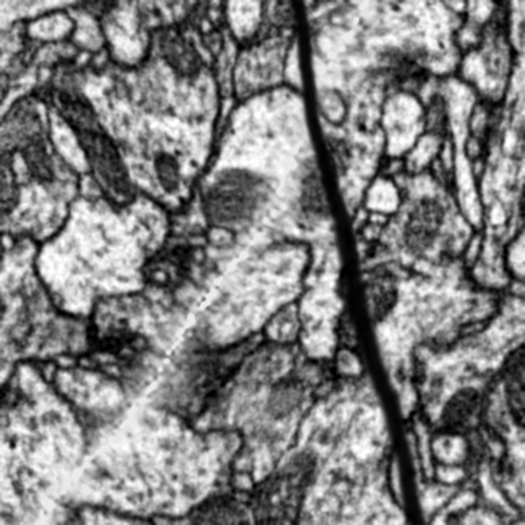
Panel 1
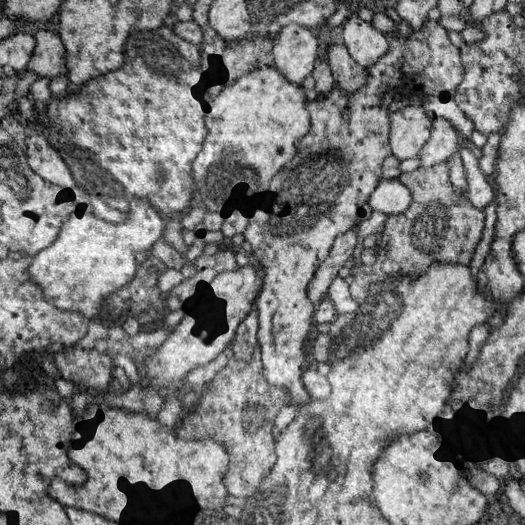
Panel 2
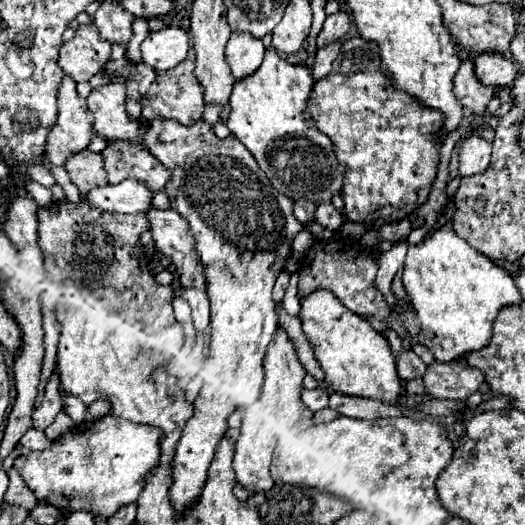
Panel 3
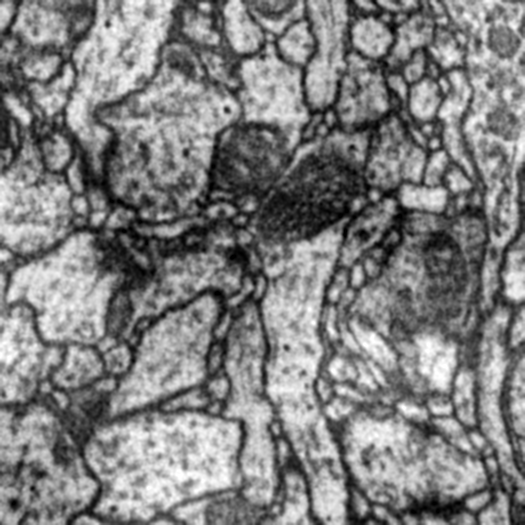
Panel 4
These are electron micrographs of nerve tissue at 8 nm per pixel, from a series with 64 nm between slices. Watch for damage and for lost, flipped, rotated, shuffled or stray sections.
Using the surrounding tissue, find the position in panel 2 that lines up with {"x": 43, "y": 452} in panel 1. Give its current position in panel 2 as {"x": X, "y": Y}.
{"x": 35, "y": 437}

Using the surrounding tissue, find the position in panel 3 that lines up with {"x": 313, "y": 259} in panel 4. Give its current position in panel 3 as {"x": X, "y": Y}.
{"x": 223, "y": 271}

